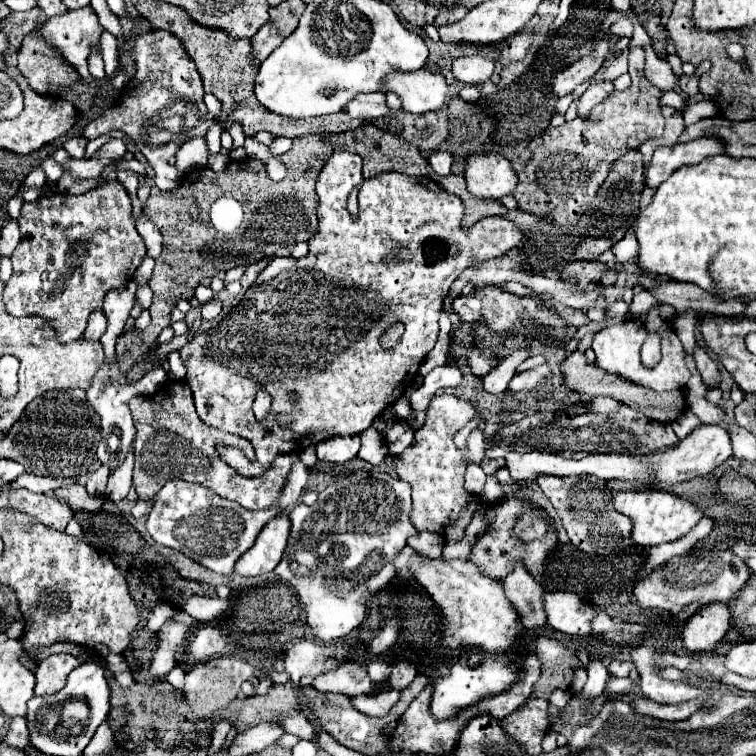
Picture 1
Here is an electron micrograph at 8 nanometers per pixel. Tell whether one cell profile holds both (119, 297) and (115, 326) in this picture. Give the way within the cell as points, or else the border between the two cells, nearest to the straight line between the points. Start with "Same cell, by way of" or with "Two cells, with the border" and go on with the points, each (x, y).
Same cell, by way of (118, 312)

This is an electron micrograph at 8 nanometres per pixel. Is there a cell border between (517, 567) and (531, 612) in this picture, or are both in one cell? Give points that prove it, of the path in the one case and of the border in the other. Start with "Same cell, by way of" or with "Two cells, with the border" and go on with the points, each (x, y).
Same cell, by way of (523, 590)

